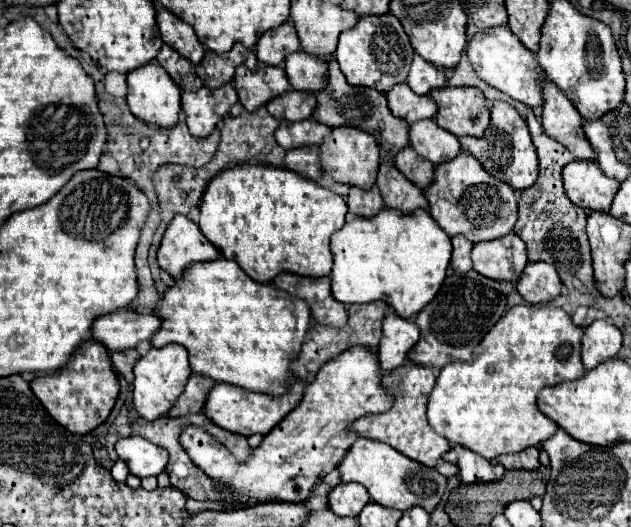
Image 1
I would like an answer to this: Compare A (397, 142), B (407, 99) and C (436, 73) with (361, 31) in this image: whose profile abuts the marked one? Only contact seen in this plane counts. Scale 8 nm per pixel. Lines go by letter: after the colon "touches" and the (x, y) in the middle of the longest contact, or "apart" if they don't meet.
A: touches (350, 83)
B: touches (393, 85)
C: touches (409, 67)

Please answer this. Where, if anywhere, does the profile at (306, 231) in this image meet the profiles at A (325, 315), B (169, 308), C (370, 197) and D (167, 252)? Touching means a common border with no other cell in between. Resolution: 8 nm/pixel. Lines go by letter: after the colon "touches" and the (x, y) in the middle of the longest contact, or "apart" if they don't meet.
A: touches (299, 275)
B: touches (244, 271)
C: touches (347, 204)
D: touches (208, 239)

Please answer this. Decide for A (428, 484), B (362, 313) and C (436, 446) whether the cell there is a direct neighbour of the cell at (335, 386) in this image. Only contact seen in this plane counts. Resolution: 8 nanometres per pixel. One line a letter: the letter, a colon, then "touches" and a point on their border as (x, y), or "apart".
A: touches (346, 451)
B: touches (338, 356)
C: touches (377, 412)

